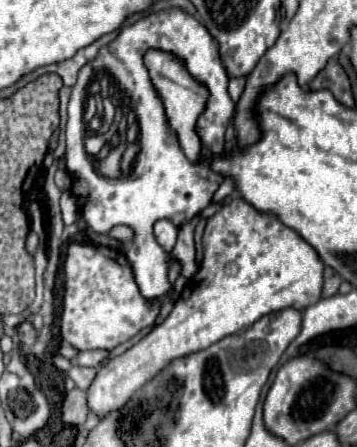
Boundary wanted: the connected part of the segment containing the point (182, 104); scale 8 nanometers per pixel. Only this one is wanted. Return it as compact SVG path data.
M148 50L148 54L144 56L144 62L146 62L146 66L150 70L150 78L164 102L166 116L168 116L172 130L178 134L186 156L192 162L196 162L200 158L200 138L196 134L196 118L202 114L202 110L206 106L208 90L204 90L204 86L200 86L200 82L196 82L188 74L188 70L184 70L184 62L180 62L178 58L172 58L172 54L164 54L160 50Z

